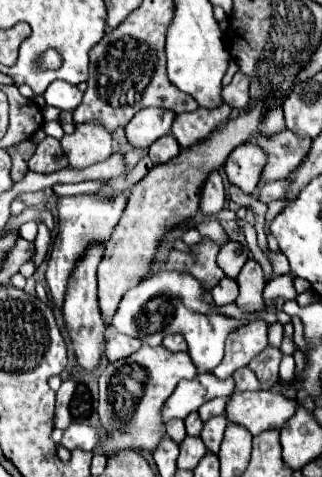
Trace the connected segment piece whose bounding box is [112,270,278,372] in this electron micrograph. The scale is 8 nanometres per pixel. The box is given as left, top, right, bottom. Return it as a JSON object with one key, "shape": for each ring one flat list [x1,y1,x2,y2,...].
{"shape":[[160,270,144,278,138,286,130,288,120,306,118,312,112,320,112,328,120,334,134,336,142,340,148,346,158,346,160,336,166,334,180,334,184,336,188,344,188,352,196,368,206,368,208,372,216,368,222,362,224,356,224,340,226,336,236,330,236,324,248,324,252,320,264,320,268,324,276,324,276,310,268,308,266,312,258,316,246,316,246,318,230,318,224,316,222,312,214,310,206,300,204,300,206,288,202,286,200,280,196,280,192,274,176,272,176,270]]}

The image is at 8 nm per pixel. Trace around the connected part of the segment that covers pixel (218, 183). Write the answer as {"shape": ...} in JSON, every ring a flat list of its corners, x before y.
{"shape":[[212,172,202,188,200,210,204,212,204,216,214,216,224,208,224,202,226,202,226,194,224,194,222,178,218,172]]}

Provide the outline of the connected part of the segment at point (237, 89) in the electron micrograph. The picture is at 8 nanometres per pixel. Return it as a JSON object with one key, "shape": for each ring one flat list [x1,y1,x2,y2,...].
{"shape":[[240,70,234,74,232,82,222,90,222,98,226,104,230,104,232,108,244,110,248,108,248,100,250,100,250,80,246,74,242,74]]}

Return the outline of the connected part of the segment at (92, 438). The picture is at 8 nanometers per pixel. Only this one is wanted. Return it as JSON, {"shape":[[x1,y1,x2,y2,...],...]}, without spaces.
{"shape":[[72,422,66,430,64,436,60,440,60,446,64,446,66,450,92,450,96,448,100,442,100,428,92,428,88,424,82,422]]}

